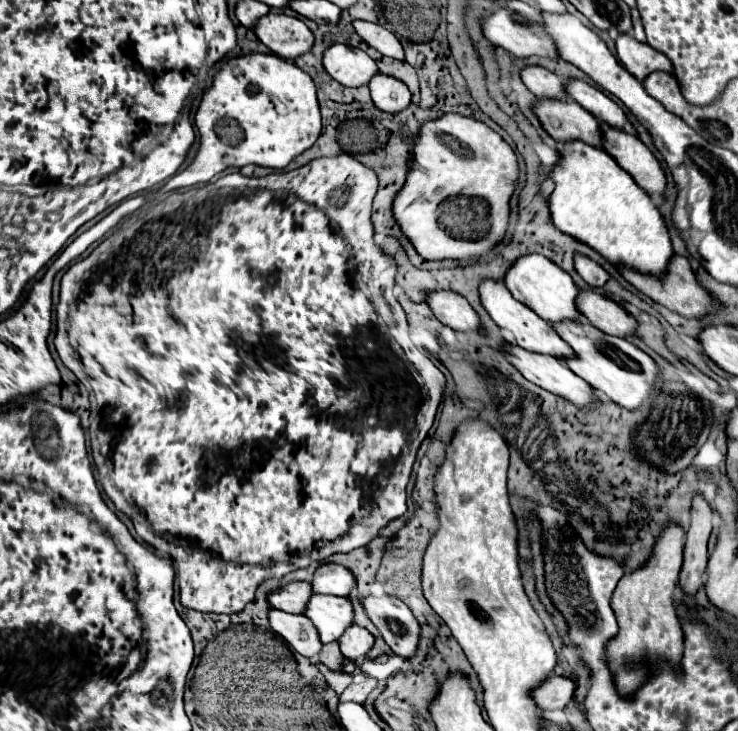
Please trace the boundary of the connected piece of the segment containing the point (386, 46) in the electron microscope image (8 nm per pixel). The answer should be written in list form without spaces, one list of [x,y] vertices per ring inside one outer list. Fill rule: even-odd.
[[[354,20],[352,26],[354,26],[356,34],[358,34],[368,46],[374,46],[380,54],[390,56],[390,58],[404,60],[404,56],[402,56],[402,44],[400,44],[398,38],[396,38],[390,30],[386,30],[384,26],[372,24],[372,22],[366,22],[366,20]]]

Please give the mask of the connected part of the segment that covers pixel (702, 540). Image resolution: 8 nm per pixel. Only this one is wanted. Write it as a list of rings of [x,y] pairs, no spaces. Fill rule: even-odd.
[[[694,494],[692,500],[692,522],[686,532],[684,546],[684,566],[680,572],[682,592],[694,594],[702,586],[702,576],[706,570],[708,538],[712,532],[712,508],[702,494]]]

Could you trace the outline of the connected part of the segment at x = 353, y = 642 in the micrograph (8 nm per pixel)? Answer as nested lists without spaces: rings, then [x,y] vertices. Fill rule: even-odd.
[[[352,624],[346,628],[346,632],[340,636],[338,642],[344,658],[360,658],[366,656],[374,646],[374,636],[366,628]]]

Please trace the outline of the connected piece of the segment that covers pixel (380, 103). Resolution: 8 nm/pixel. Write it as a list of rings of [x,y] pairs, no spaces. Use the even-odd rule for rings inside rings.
[[[378,72],[376,76],[372,76],[372,80],[368,82],[368,88],[370,88],[374,104],[384,112],[396,114],[412,104],[412,100],[410,100],[412,96],[410,96],[406,84],[402,84],[400,80],[392,78],[388,74]]]

